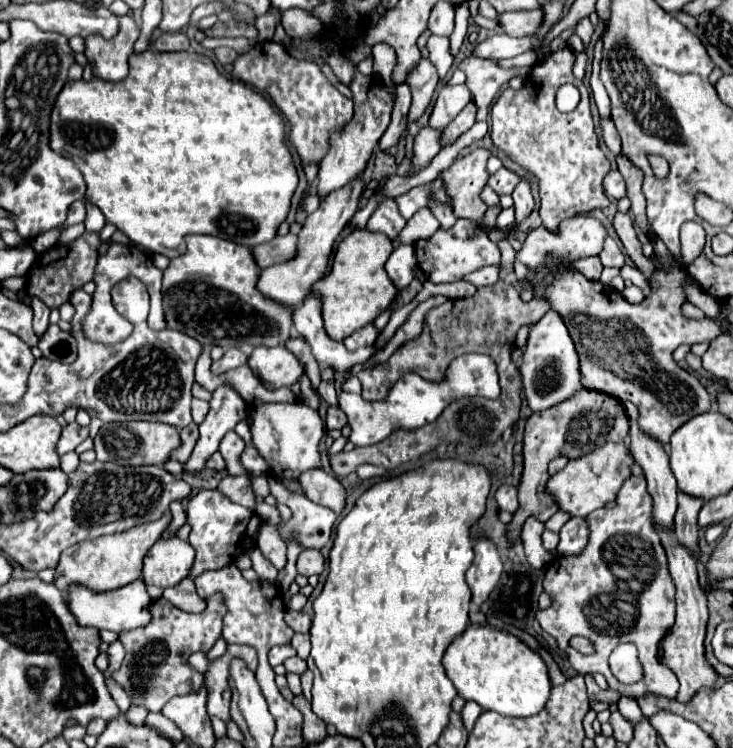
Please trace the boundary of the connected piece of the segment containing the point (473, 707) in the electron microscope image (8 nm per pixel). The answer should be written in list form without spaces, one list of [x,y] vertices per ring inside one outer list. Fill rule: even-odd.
[[[466,703],[464,705],[464,709],[460,711],[460,717],[462,717],[462,723],[464,723],[466,731],[472,731],[472,727],[474,727],[476,719],[480,717],[480,713],[482,713],[482,709],[478,707],[478,703]]]

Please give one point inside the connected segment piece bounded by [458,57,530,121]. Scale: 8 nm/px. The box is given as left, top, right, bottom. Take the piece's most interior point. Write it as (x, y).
(484, 78)

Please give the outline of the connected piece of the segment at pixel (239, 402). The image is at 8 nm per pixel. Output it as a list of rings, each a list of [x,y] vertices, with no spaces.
[[[232,385],[216,387],[210,399],[210,411],[200,425],[200,439],[184,469],[192,475],[198,473],[204,467],[206,459],[214,451],[218,451],[222,437],[228,431],[232,431],[236,423],[242,421],[246,415],[248,415],[248,405]]]

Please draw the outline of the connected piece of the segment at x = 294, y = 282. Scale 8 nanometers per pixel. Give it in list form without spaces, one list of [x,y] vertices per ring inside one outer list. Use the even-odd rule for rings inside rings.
[[[354,179],[354,183],[350,183],[350,187],[342,187],[342,191],[334,191],[334,195],[330,195],[330,199],[320,201],[320,207],[312,215],[308,215],[308,219],[304,221],[304,225],[298,233],[296,255],[284,263],[262,269],[258,283],[256,283],[258,291],[262,295],[270,297],[272,301],[284,303],[288,307],[298,307],[302,303],[302,299],[306,299],[306,295],[310,293],[310,287],[318,279],[322,279],[322,275],[326,273],[334,241],[340,237],[340,233],[344,231],[344,227],[356,213],[362,189],[364,189],[362,179]]]

